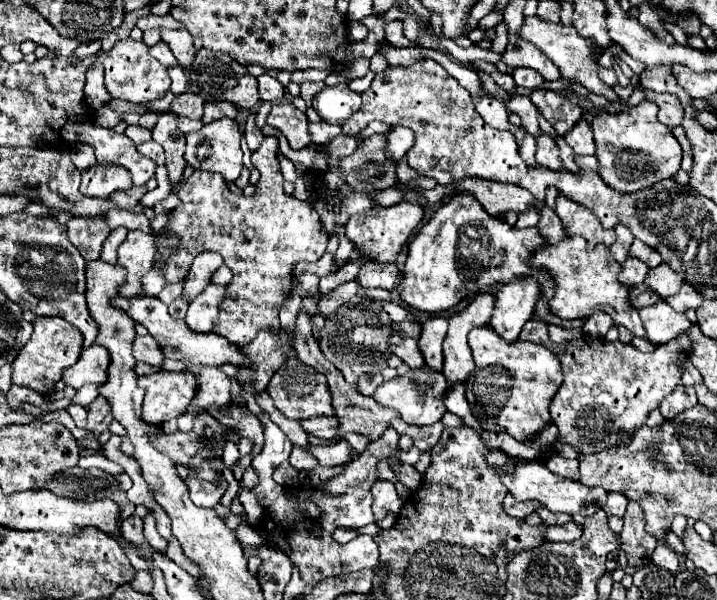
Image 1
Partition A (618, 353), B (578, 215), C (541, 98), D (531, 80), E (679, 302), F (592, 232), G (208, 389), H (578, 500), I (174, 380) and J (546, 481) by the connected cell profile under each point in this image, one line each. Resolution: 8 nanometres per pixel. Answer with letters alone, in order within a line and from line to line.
A
B F
C
D
E
G
H J
I

